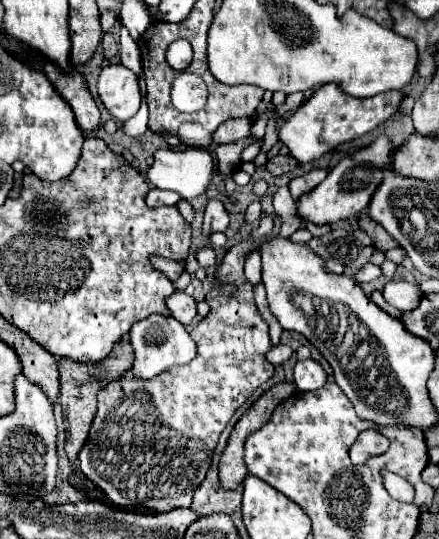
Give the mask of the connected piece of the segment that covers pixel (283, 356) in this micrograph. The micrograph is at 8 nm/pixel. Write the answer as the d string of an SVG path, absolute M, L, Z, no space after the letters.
M276 345L276 347L272 347L268 351L266 357L268 357L268 361L272 365L282 365L282 363L286 363L290 359L290 355L292 355L292 349L288 345Z

